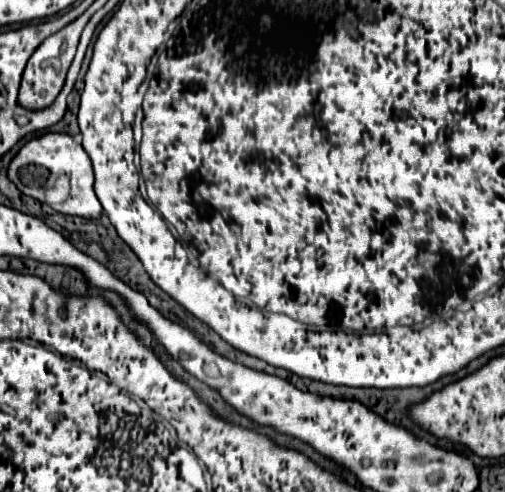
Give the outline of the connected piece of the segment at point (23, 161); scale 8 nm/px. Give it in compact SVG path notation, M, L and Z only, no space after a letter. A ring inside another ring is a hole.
M45 134L45 136L41 136L41 138L33 138L31 142L27 142L27 144L19 150L19 154L13 158L11 166L9 166L9 180L11 180L23 194L27 194L27 196L31 196L31 198L35 198L35 200L39 200L39 202L49 204L53 210L57 210L57 212L61 212L61 214L79 216L79 218L87 218L87 220L89 220L89 218L95 220L95 218L99 218L99 216L103 214L103 208L101 208L101 204L99 204L99 200L97 200L97 196L95 196L95 190L93 190L93 166L91 166L91 158L89 158L89 154L83 150L83 146L81 146L73 136L69 136L69 134ZM59 176L67 176L69 182L71 182L69 192L67 192L69 196L67 196L67 198L53 198L53 196L51 196L51 192L53 192L55 186L57 186Z

